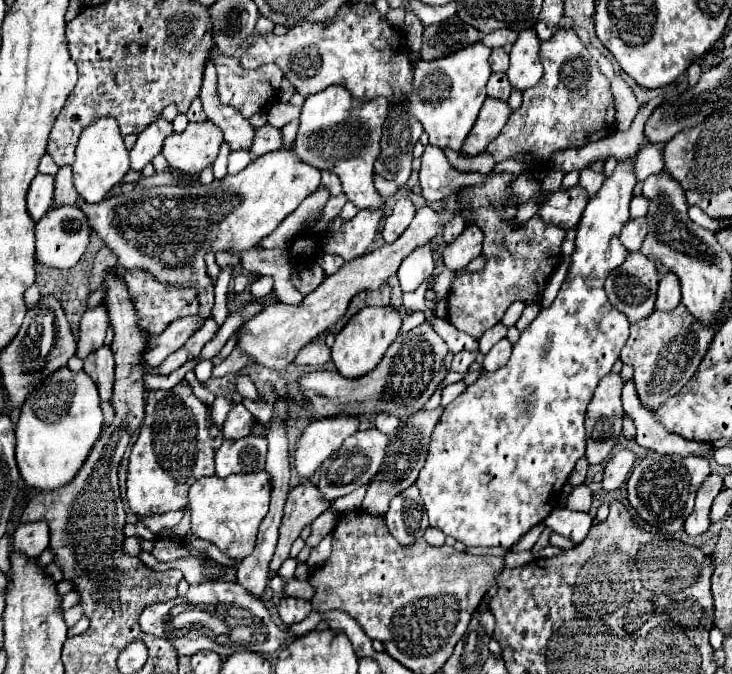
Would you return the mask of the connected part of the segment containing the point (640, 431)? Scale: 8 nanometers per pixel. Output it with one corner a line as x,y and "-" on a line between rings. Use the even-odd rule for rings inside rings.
626,382
622,390
622,406
624,414
634,420
636,424
636,442
644,448
652,448
654,452
662,454
696,454
696,456
710,456
710,446
702,442
686,440
678,434
666,432
666,428
652,416
650,410
644,410
640,406
640,400
636,398
636,386
634,382

